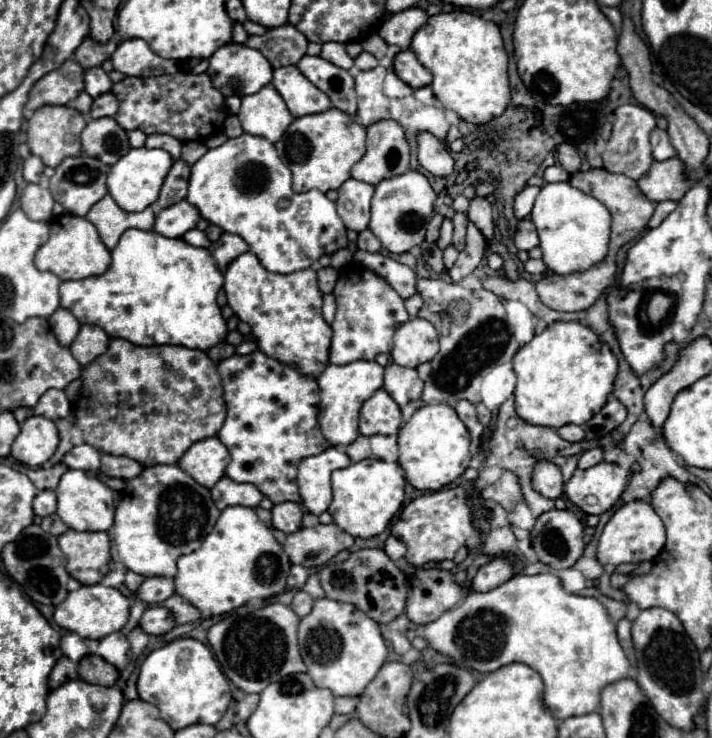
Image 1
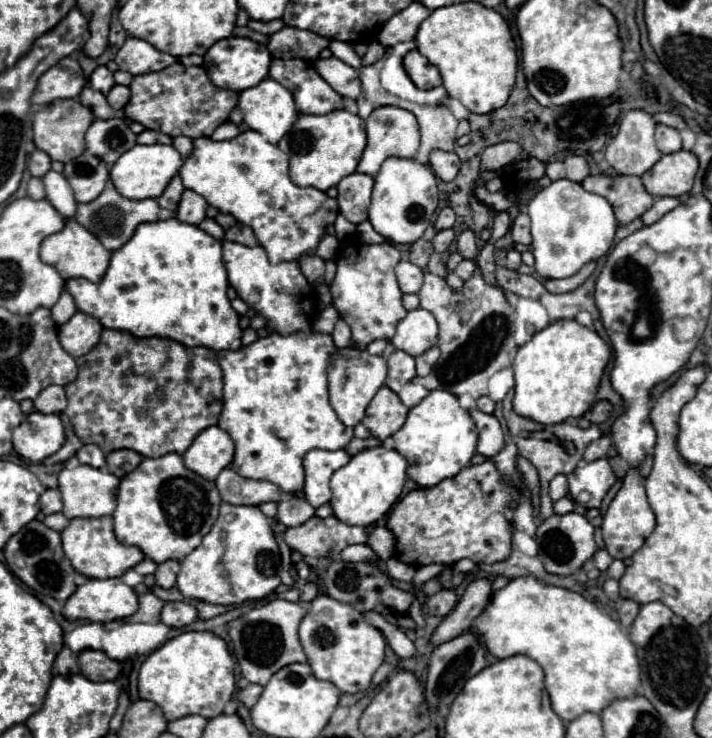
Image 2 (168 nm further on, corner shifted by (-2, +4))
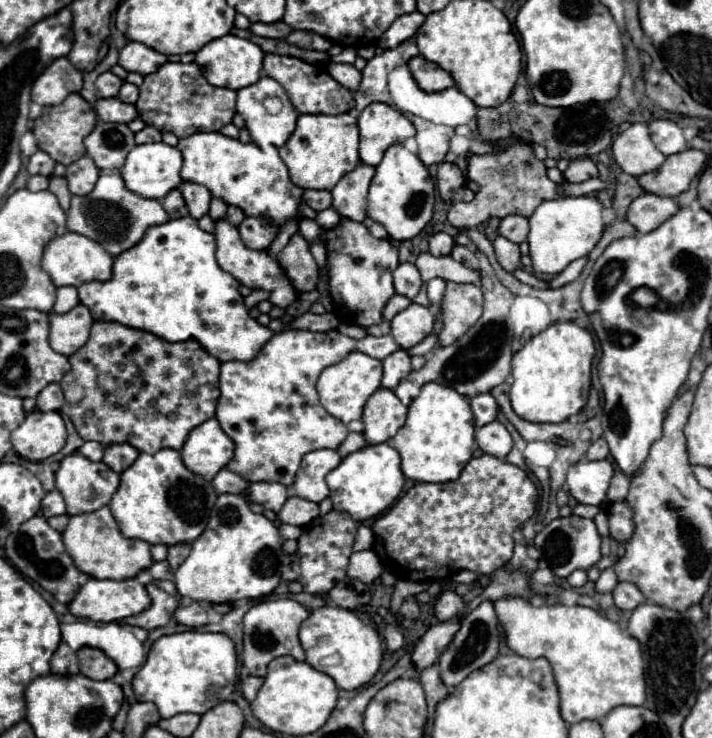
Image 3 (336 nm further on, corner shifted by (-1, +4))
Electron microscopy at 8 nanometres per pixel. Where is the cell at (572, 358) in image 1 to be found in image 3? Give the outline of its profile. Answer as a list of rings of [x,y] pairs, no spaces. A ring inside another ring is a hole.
[[[559,322],[551,324],[547,330],[531,338],[517,354],[513,354],[513,386],[509,392],[511,406],[517,416],[529,420],[529,422],[565,422],[569,416],[579,414],[581,408],[587,402],[587,392],[591,384],[591,362],[595,356],[595,344],[593,336],[577,326],[575,322]]]

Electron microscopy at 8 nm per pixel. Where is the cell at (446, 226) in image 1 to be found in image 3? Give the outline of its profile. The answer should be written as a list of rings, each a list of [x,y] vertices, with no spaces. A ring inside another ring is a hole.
[[[437,232],[429,238],[429,252],[433,256],[447,256],[447,254],[451,254],[453,244],[455,244],[453,236],[449,236],[447,232]]]

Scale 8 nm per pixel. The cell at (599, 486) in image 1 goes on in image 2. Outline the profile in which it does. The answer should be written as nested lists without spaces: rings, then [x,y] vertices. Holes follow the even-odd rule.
[[[600,458],[594,462],[580,462],[578,468],[568,474],[570,496],[584,508],[600,508],[604,496],[616,482],[612,466],[608,458]]]

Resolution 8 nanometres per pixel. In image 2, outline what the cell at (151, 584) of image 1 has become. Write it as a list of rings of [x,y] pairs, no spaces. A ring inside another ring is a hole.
[[[168,560],[168,562],[158,564],[158,568],[154,572],[156,586],[160,586],[160,588],[172,588],[172,586],[176,586],[178,570],[180,570],[180,564],[176,560]]]

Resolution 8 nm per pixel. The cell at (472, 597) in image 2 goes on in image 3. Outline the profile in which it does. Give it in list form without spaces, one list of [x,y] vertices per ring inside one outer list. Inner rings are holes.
[[[457,620],[439,622],[439,624],[431,626],[419,638],[419,644],[415,646],[415,652],[411,656],[413,668],[415,670],[425,670],[425,668],[433,666],[437,662],[437,658],[441,656],[441,650],[445,650],[445,646],[451,642],[451,638],[455,636],[457,630],[459,630],[459,622]]]

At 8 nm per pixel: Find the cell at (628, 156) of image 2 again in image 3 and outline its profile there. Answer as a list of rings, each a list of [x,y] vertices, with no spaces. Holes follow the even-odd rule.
[[[631,124],[623,134],[619,134],[613,142],[613,160],[631,176],[653,172],[665,162],[665,154],[661,154],[651,138],[647,124]]]

